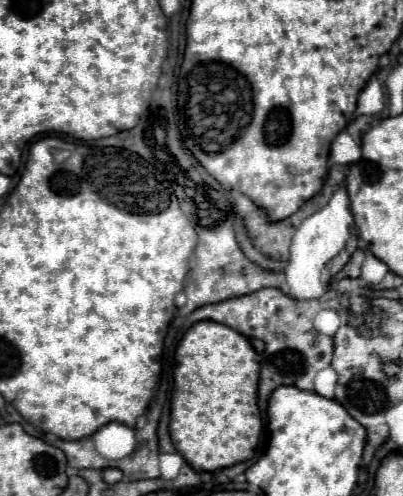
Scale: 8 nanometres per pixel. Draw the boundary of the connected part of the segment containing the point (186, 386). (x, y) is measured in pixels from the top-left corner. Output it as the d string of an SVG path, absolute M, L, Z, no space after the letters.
M215 321L195 323L179 341L175 351L169 433L177 453L189 463L191 469L213 473L253 457L259 435L263 431L263 421L257 407L259 365L255 361L255 355L257 353L247 337Z

